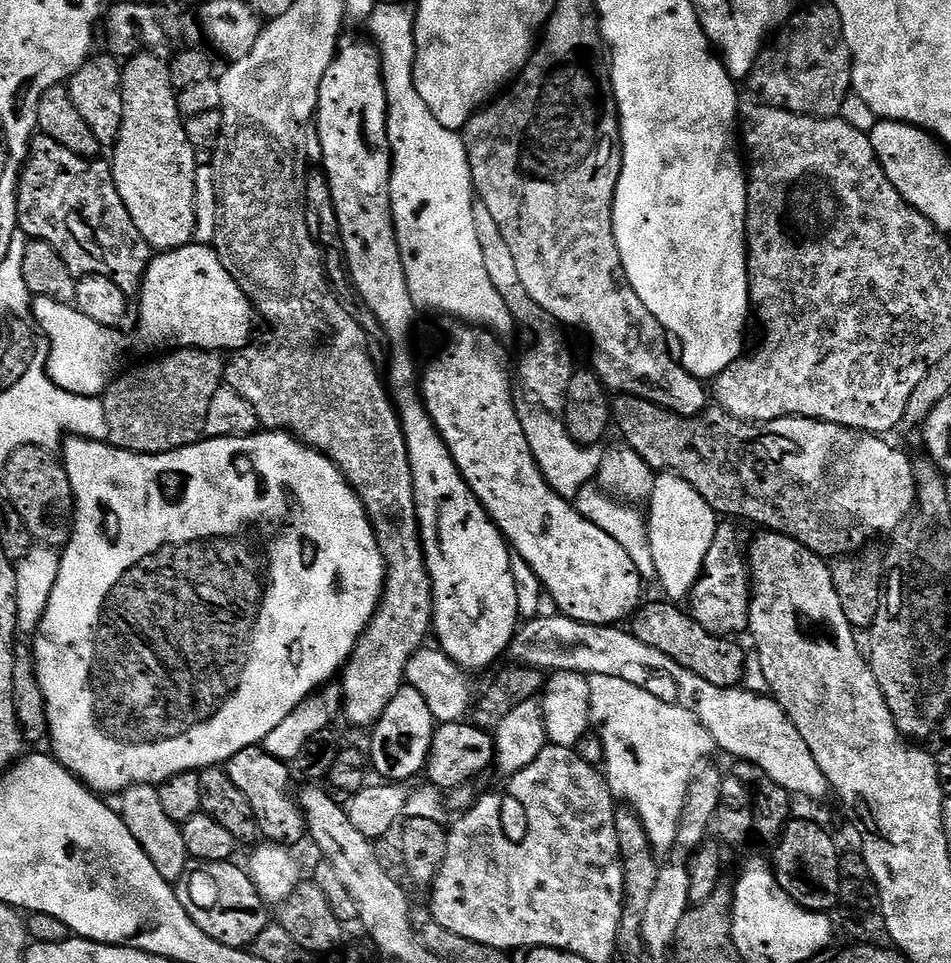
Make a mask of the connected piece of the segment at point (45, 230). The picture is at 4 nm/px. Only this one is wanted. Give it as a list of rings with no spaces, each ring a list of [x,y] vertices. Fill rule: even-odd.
[[[37,134],[28,146],[28,160],[20,173],[16,194],[18,228],[33,240],[45,240],[66,262],[77,278],[101,276],[104,264],[122,262],[134,254],[142,260],[149,247],[146,238],[138,234],[130,210],[116,192],[112,165],[104,158],[79,156],[66,146],[58,146],[54,138]]]

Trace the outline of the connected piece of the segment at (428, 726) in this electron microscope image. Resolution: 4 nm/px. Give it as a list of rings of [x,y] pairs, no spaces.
[[[402,687],[394,694],[394,698],[371,729],[372,764],[376,767],[377,777],[388,782],[408,782],[411,776],[425,771],[432,745],[434,721],[430,714],[430,706],[418,690]]]

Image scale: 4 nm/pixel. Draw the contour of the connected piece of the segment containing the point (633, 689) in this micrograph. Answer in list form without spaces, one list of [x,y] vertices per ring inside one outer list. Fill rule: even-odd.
[[[594,674],[588,676],[590,688],[590,714],[595,735],[604,747],[602,771],[617,801],[628,799],[631,811],[642,822],[646,838],[650,838],[652,851],[657,857],[669,856],[678,836],[678,822],[682,816],[688,787],[692,777],[714,751],[714,741],[699,718],[681,705],[663,701],[648,691],[647,687],[631,684],[628,678]]]

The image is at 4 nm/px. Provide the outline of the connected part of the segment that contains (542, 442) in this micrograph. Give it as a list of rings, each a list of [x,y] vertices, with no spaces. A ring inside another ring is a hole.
[[[543,410],[524,412],[524,433],[528,439],[530,450],[534,454],[537,466],[542,470],[546,482],[559,496],[575,501],[578,490],[586,484],[593,483],[596,471],[600,468],[599,487],[605,492],[625,502],[647,501],[654,490],[656,476],[654,470],[634,450],[627,446],[612,448],[600,460],[600,448],[596,446],[579,446],[564,426],[563,419],[557,418],[553,413]]]

